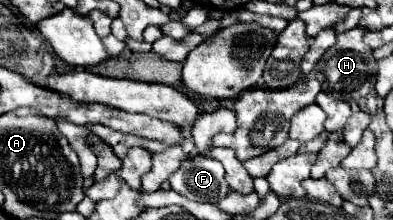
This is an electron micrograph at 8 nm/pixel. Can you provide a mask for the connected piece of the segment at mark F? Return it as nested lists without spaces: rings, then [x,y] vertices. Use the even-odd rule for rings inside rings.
[[[202,155],[186,159],[168,181],[174,191],[200,203],[218,203],[218,199],[224,199],[230,193],[222,163]]]

